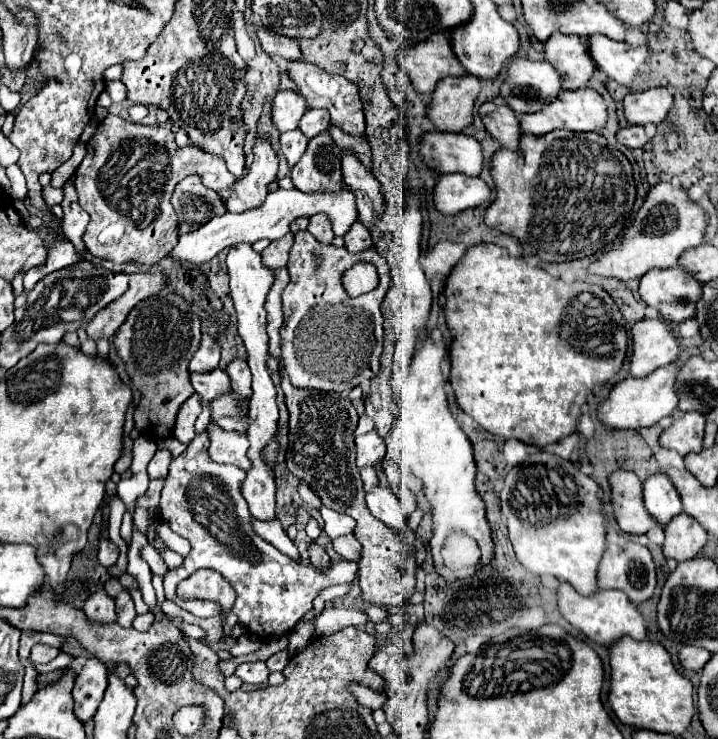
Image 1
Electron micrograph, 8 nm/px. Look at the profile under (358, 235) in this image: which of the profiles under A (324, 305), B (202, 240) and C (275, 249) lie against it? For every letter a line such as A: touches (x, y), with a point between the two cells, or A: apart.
A: touches (355, 252)
B: touches (349, 227)
C: apart

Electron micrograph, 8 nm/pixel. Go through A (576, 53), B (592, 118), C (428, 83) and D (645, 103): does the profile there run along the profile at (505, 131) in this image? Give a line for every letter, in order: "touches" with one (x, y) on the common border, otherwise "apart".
A: apart
B: touches (519, 125)
C: apart
D: apart

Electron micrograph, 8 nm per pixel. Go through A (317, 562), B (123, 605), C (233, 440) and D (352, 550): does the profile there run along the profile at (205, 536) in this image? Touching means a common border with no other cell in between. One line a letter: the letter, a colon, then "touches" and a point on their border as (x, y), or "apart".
A: touches (321, 571)
B: apart
C: touches (215, 460)
D: touches (349, 559)

